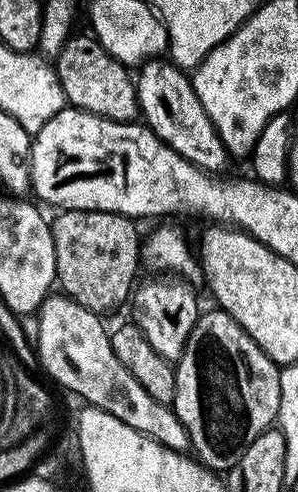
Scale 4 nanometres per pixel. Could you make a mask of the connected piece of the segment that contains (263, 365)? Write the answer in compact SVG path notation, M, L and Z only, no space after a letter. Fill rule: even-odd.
M211 307L203 312L188 335L182 357L176 363L176 395L172 402L174 414L184 423L190 436L193 456L211 471L228 471L248 451L252 439L275 424L280 407L279 366L264 355L260 346L251 339L248 331L232 319L223 309Z

